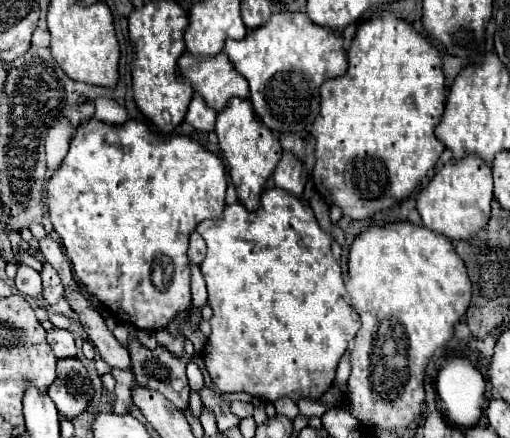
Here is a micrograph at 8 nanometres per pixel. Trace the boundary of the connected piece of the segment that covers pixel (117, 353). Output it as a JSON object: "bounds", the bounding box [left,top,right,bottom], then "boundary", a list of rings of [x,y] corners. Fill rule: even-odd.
{"bounds":[64,291,130,369],"boundary":[[[82,291],[76,293],[66,293],[64,295],[66,301],[70,303],[70,307],[76,311],[76,315],[80,317],[82,325],[88,331],[90,343],[94,345],[94,349],[100,353],[100,357],[112,367],[112,369],[130,369],[130,355],[128,349],[124,349],[116,337],[106,329],[102,315],[88,303],[88,299],[84,297]]]}

